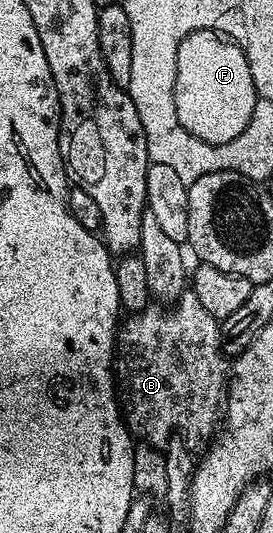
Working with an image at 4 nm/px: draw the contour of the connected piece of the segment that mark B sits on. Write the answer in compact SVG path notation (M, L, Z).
M190 290L183 292L170 306L164 306L162 303L155 302L148 307L142 308L139 312L130 313L126 318L128 320L125 321L126 319L124 319L117 328L115 354L113 357L113 375L117 389L117 403L121 409L121 415L126 423L128 433L135 438L140 436L143 439L140 441L146 442L151 446L163 446L176 434L191 442L192 440L210 441L217 425L220 423L221 405L224 403L225 389L229 384L229 360L223 351L220 321L215 320L213 314L209 314L209 310L205 310L205 306L201 306L201 302L197 302L197 294Z

